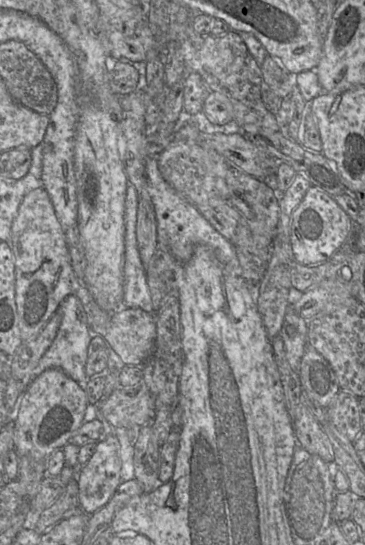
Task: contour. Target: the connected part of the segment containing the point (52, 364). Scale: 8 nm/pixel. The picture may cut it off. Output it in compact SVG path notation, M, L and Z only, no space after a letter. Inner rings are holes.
M75 295L67 296L60 304L58 312L60 313L61 320L57 334L34 368L32 380L44 371L56 368L63 371L79 385L84 385L89 379L85 373L85 365L88 346L94 333L87 324L86 314L81 301Z

